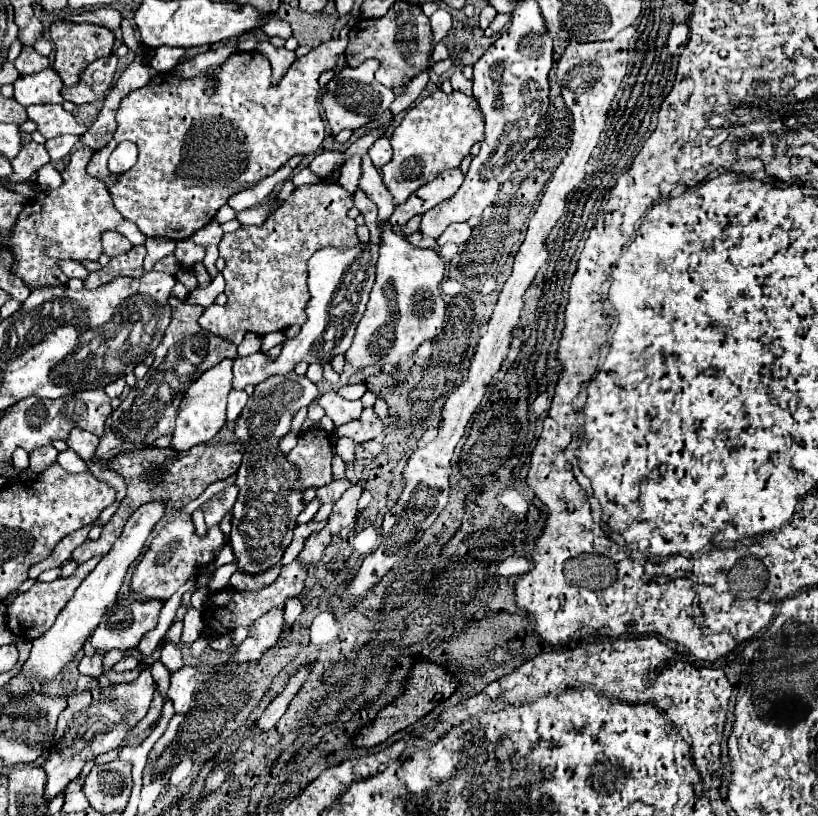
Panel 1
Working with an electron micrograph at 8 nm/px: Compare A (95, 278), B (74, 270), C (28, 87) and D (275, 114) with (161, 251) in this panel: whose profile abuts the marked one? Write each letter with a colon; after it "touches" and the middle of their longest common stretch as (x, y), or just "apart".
A: touches (144, 258)
B: apart
C: apart
D: touches (163, 236)

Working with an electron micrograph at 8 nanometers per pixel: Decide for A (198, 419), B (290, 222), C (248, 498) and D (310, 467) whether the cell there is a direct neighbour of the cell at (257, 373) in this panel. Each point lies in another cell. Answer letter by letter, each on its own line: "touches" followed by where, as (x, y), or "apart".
A: touches (232, 372)
B: touches (307, 274)
C: touches (273, 376)
D: apart

